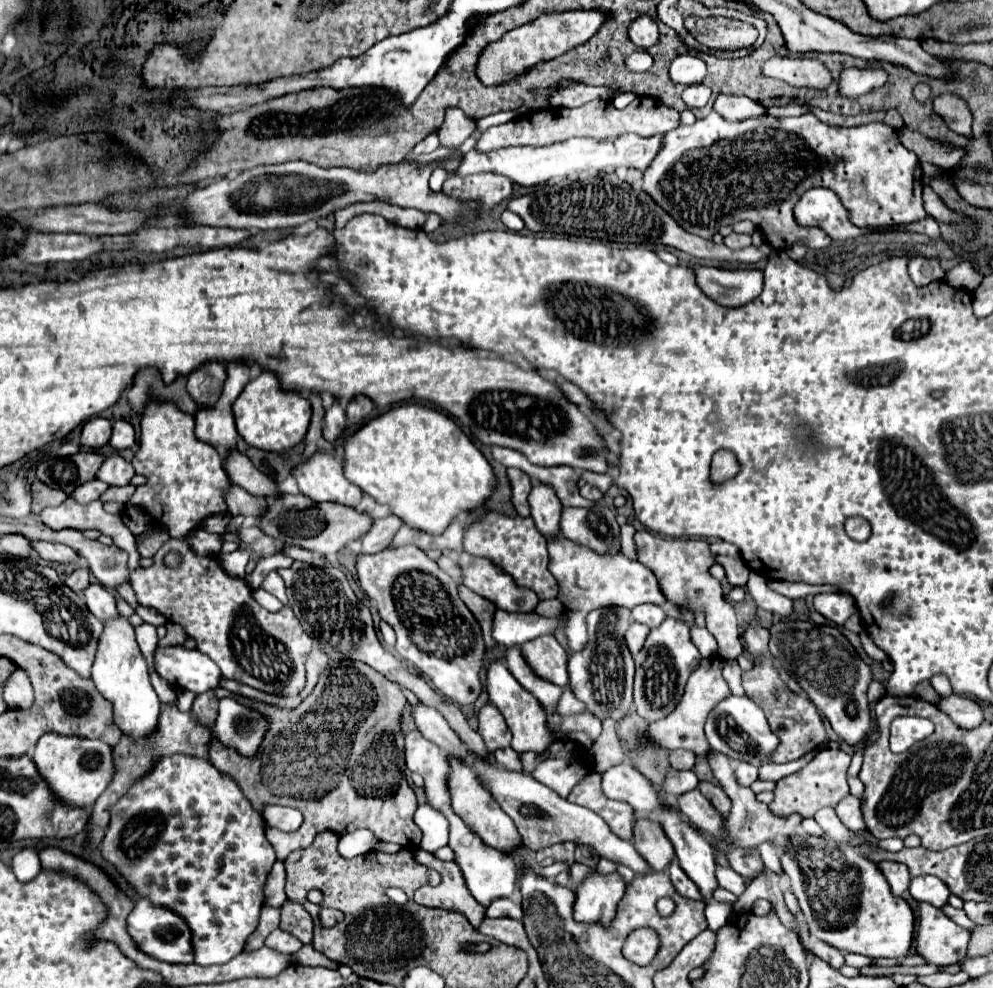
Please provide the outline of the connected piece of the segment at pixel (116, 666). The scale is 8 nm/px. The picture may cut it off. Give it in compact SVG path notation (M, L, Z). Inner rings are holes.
M119 616L119 618L105 620L103 626L105 628L103 634L99 636L97 656L91 668L91 676L97 690L107 700L113 702L115 724L121 728L121 732L135 734L135 738L139 738L139 734L147 734L147 730L155 730L161 702L151 686L149 668L135 640L135 628L131 626L131 622L125 616Z

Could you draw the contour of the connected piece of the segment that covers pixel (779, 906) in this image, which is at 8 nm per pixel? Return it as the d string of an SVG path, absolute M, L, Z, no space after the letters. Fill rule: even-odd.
M763 868L763 872L751 882L751 886L747 886L747 890L737 898L737 902L733 904L733 910L735 912L739 912L739 910L747 912L747 910L751 910L751 906L757 898L769 900L775 906L775 910L779 912L779 918L787 926L793 926L793 916L783 902L783 892L779 886L779 874L771 872L769 868Z

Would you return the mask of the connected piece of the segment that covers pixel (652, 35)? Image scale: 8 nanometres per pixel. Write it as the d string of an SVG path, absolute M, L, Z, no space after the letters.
M643 14L643 16L637 16L631 26L629 26L629 38L633 44L637 46L643 46L643 48L649 48L657 42L659 38L659 30L657 30L657 22Z

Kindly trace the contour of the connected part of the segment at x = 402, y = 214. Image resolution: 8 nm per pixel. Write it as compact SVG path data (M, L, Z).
M363 202L361 214L369 212L379 214L387 218L393 224L405 226L405 228L422 228L426 221L426 214L415 208L397 208L397 206L385 206L385 202Z

